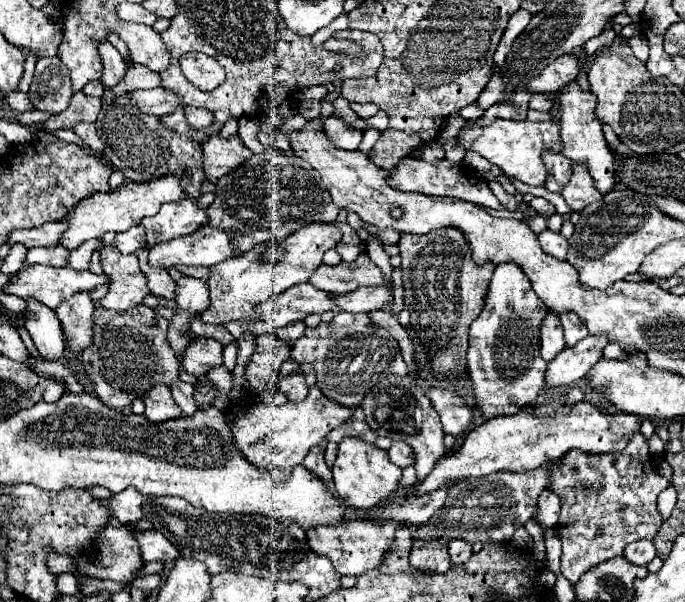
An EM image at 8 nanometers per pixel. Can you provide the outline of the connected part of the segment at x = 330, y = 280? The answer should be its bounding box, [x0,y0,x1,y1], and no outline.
[309,253,383,295]

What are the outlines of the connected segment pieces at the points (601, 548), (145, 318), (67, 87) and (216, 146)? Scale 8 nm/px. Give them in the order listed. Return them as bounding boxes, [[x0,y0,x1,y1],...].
[[551,441,669,585],[81,305,179,409],[29,57,73,113],[203,135,253,183]]

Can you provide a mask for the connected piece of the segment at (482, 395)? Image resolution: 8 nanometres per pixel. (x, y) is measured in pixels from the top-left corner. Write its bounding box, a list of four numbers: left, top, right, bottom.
[467,263,549,419]

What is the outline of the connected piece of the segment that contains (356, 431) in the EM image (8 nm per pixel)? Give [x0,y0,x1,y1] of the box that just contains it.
[327,409,377,443]

